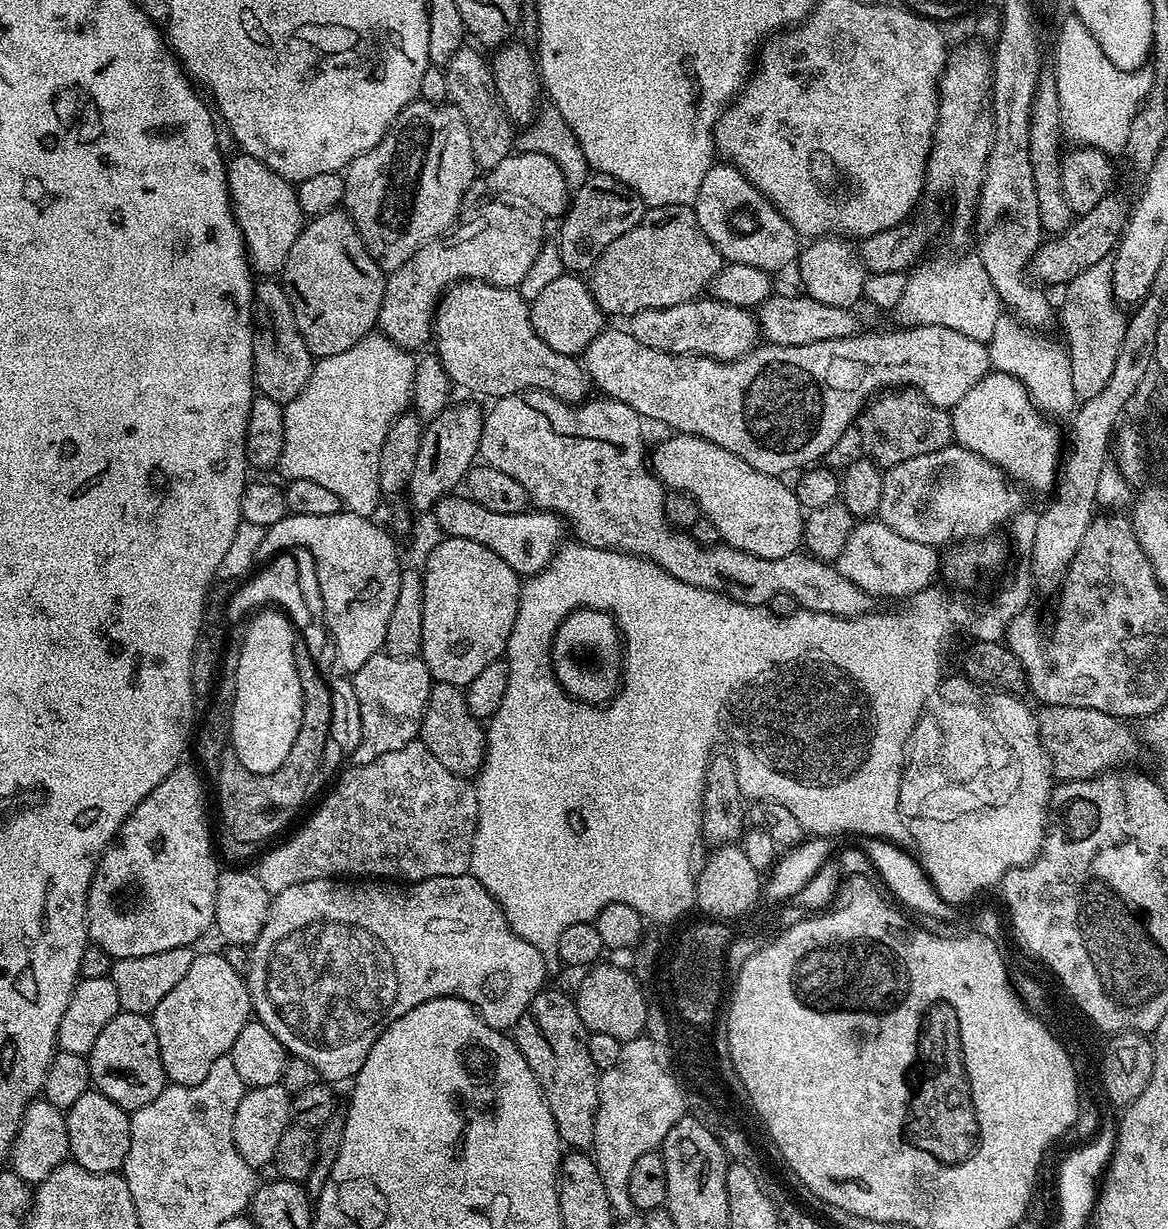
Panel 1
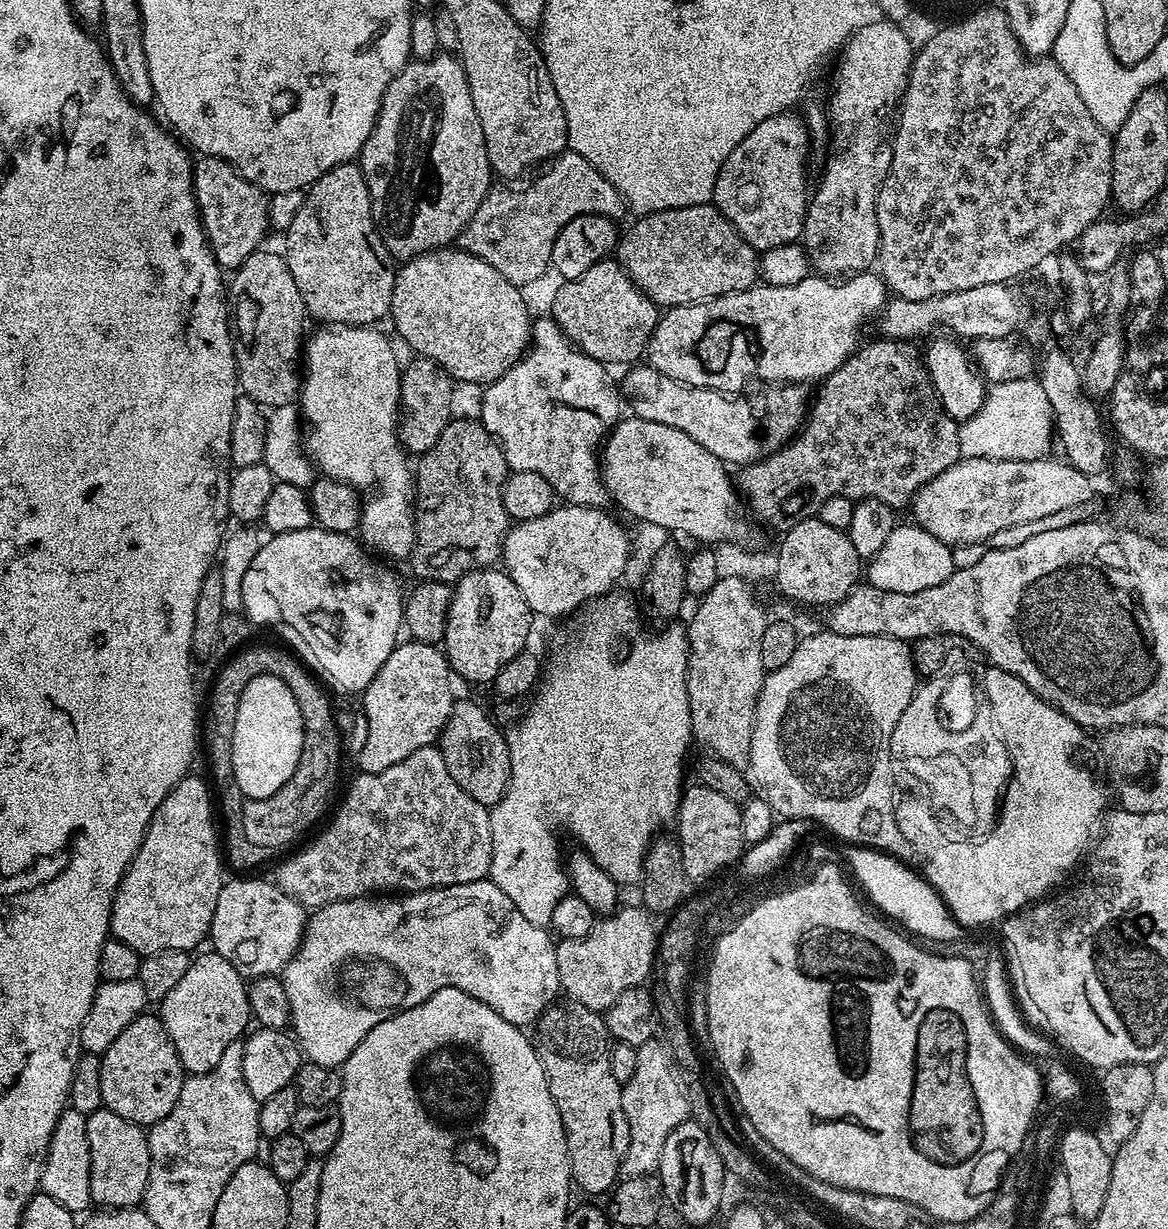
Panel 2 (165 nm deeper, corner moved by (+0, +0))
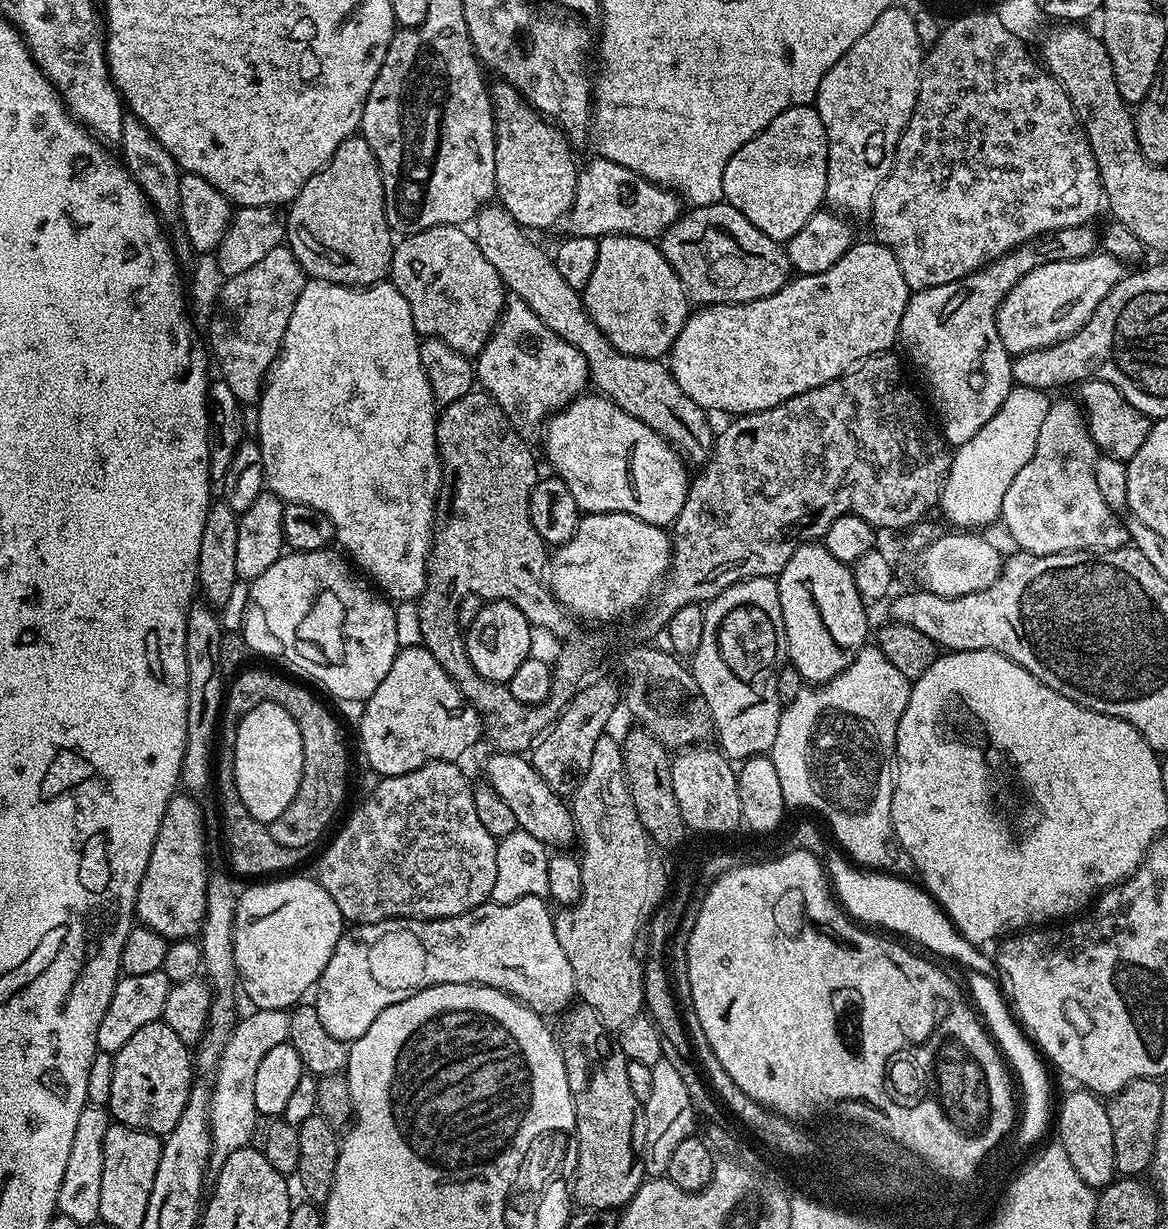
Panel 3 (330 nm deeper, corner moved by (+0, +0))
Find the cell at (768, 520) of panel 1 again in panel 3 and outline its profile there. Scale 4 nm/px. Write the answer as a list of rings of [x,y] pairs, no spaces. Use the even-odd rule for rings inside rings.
[[[599,394],[588,395],[577,396],[565,408],[553,412],[546,421],[544,452],[552,463],[551,471],[570,486],[570,494],[574,494],[574,502],[581,513],[621,512],[662,529],[675,525],[682,506],[688,501],[690,487],[690,475],[684,469],[686,464],[680,453],[650,430],[650,426],[623,412],[613,400]]]

